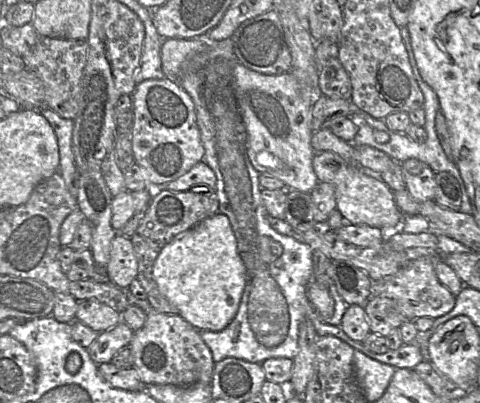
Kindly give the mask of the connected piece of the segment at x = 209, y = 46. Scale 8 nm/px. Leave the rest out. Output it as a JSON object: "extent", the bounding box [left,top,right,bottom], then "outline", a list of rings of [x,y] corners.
{"extent":[176,36,423,369],"outline":[[[206,36],[205,41],[205,51],[192,59],[189,68],[176,81],[194,102],[197,125],[205,150],[203,160],[216,175],[218,211],[229,218],[246,274],[241,302],[232,322],[221,331],[198,330],[210,348],[214,362],[226,357],[259,364],[270,358],[293,359],[299,351],[299,325],[309,318],[318,336],[335,336],[381,363],[400,369],[413,369],[423,360],[417,345],[403,343],[396,350],[377,354],[369,351],[362,342],[354,341],[345,334],[340,324],[348,305],[338,293],[332,279],[328,290],[335,302],[333,316],[325,318],[315,312],[306,295],[307,284],[314,280],[314,250],[292,236],[277,232],[267,220],[268,212],[262,201],[259,184],[260,173],[255,170],[248,156],[248,135],[232,85],[232,69],[238,61],[232,39],[215,41]]]}

